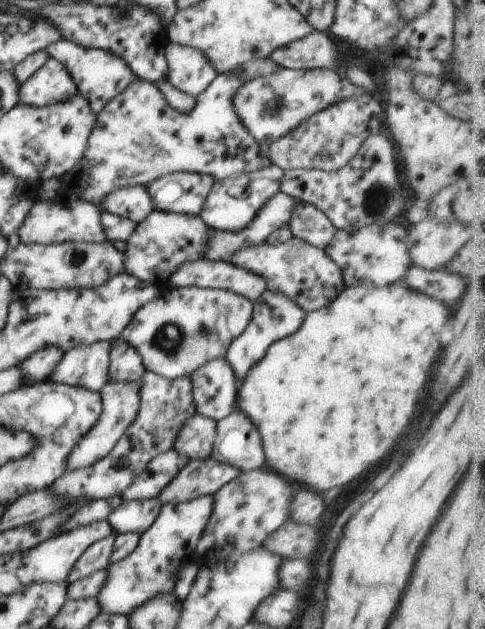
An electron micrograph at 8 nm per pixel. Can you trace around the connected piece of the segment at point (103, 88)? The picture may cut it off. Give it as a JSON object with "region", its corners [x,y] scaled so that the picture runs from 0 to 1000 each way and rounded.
{"region":[[[132,62],[103,70],[93,79],[103,86],[105,92],[122,95],[136,105],[136,111],[140,111],[144,121],[153,126],[161,148],[181,159],[186,175],[198,181],[198,188],[202,188],[206,175],[214,169],[223,169],[223,162],[231,156],[239,156],[243,149],[252,149],[256,143],[264,143],[264,134],[285,130],[285,121],[272,114],[268,105],[256,95],[247,95],[243,89],[227,86],[227,79],[177,76],[177,73],[165,73],[157,67]]]}

